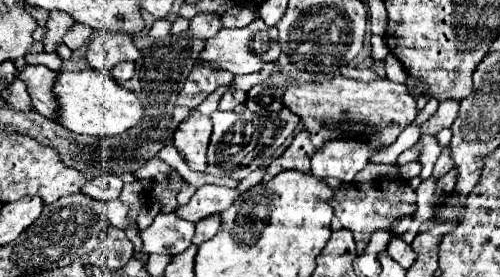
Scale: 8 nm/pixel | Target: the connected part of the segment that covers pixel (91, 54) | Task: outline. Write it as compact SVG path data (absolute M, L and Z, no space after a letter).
M98 34L86 50L86 62L94 68L110 76L112 68L124 60L136 62L140 50L132 44L132 36L128 34Z

